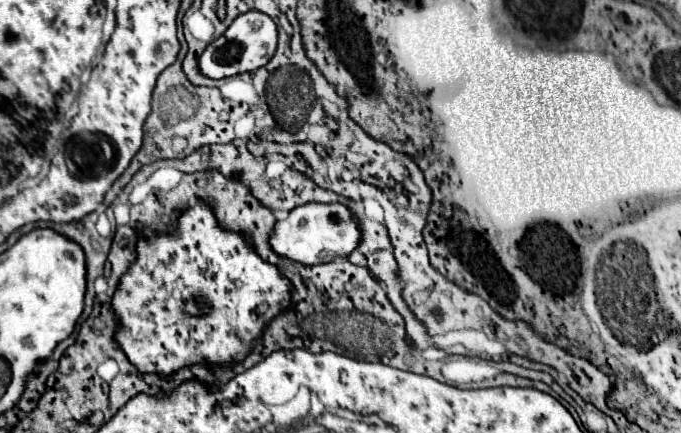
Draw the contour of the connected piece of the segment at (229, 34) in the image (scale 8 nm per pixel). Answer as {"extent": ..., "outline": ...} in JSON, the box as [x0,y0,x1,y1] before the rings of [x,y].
{"extent":[199,11,277,79],"outline":[[[247,11],[239,15],[219,39],[207,45],[207,49],[199,57],[199,71],[211,79],[223,79],[255,71],[269,63],[275,49],[277,49],[277,25],[265,13]]]}

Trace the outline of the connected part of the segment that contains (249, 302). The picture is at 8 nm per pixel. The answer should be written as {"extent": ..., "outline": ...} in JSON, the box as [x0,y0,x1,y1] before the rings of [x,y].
{"extent":[113,199,291,375],"outline":[[[199,199],[187,207],[179,221],[177,221],[177,229],[167,233],[167,235],[153,235],[149,239],[141,239],[137,245],[137,259],[135,263],[129,267],[129,271],[121,277],[119,289],[113,297],[113,311],[117,313],[119,321],[121,321],[121,329],[117,331],[115,339],[121,345],[121,349],[125,351],[127,359],[131,359],[131,363],[135,367],[139,367],[139,371],[155,371],[157,375],[171,375],[175,373],[179,367],[185,367],[187,363],[219,363],[219,365],[233,365],[237,361],[243,361],[243,357],[247,355],[247,351],[251,351],[251,347],[255,345],[255,339],[259,339],[259,335],[263,333],[263,327],[283,309],[289,307],[289,295],[291,295],[291,283],[287,283],[287,279],[283,279],[283,275],[279,275],[275,265],[269,265],[265,261],[259,259],[259,255],[255,255],[255,251],[251,251],[249,241],[239,235],[239,233],[231,233],[231,231],[223,231],[217,221],[213,211],[207,207],[207,203],[199,203]]]}

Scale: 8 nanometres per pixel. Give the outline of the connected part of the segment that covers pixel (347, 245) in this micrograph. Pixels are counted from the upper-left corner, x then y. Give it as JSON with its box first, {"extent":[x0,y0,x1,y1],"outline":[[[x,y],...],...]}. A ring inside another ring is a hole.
{"extent":[269,203,359,265],"outline":[[[341,203],[299,205],[291,209],[287,217],[275,221],[273,231],[269,235],[269,245],[277,255],[303,265],[319,265],[329,263],[333,259],[343,259],[355,249],[355,243],[359,243],[357,219]]]}

